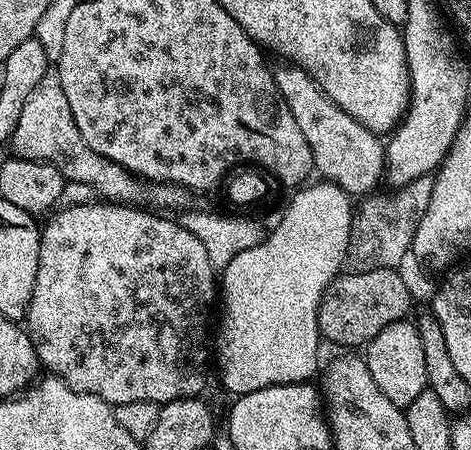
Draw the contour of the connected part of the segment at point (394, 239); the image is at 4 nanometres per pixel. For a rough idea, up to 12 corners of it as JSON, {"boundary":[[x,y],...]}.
{"boundary":[[432,177],[356,207],[349,254],[395,268],[412,250]]}

